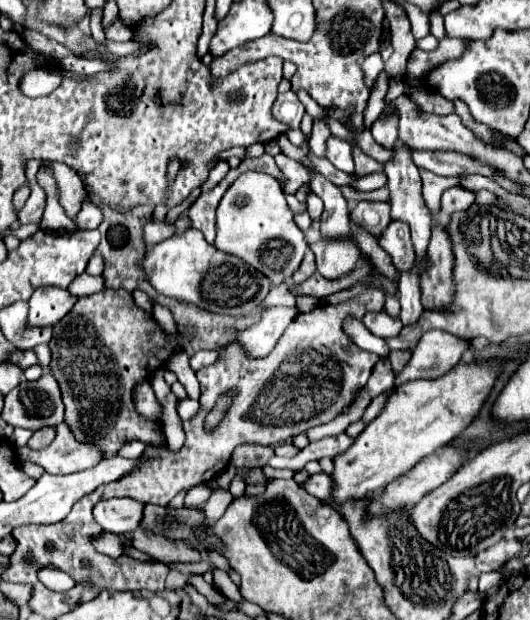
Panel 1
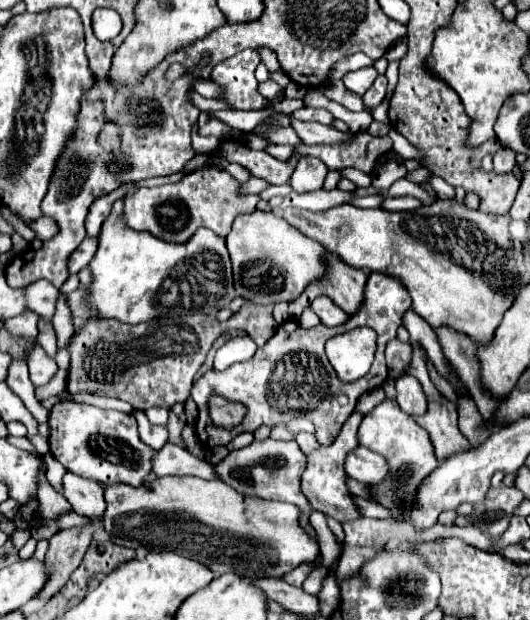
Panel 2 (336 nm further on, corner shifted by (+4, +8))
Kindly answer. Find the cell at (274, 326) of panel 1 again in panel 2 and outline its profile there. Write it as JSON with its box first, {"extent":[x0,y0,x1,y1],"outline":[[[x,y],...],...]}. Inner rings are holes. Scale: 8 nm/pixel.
{"extent":[214,334,258,370],"outline":[[[248,334],[230,338],[226,344],[222,344],[218,348],[216,358],[214,358],[214,368],[216,370],[224,370],[224,368],[232,366],[234,362],[244,362],[244,360],[254,356],[256,348],[258,348],[256,342]]]}

